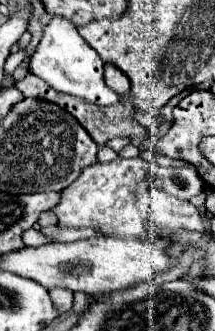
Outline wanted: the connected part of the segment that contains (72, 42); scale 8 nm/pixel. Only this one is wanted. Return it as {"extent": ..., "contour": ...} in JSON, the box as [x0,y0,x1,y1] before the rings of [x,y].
{"extent":[29,16,121,106],"contour":[[[61,16],[51,18],[51,22],[45,26],[45,32],[37,50],[29,58],[29,70],[31,74],[43,78],[55,90],[83,98],[99,106],[109,106],[121,100],[121,94],[111,90],[103,80],[103,60],[81,38],[81,34],[73,26],[73,22],[69,22],[69,18],[61,18]]]}

